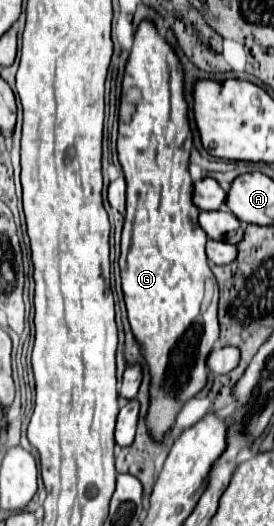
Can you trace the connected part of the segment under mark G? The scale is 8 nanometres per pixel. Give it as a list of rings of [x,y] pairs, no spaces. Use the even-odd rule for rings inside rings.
[[[144,20],[136,30],[122,86],[124,94],[130,88],[138,88],[140,100],[136,104],[128,104],[128,100],[122,100],[120,106],[118,158],[124,170],[128,196],[118,264],[128,320],[150,372],[150,406],[146,414],[146,428],[154,442],[164,442],[182,406],[192,400],[208,382],[206,358],[212,352],[220,334],[218,284],[208,266],[208,258],[204,252],[206,234],[198,226],[198,208],[192,202],[194,186],[188,174],[192,132],[188,124],[188,106],[184,100],[182,64],[170,44],[156,32],[154,24],[148,20]]]

